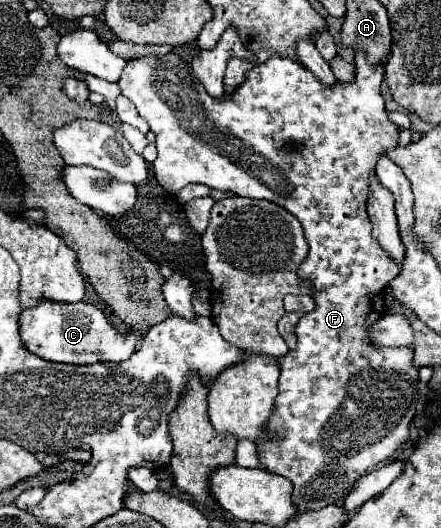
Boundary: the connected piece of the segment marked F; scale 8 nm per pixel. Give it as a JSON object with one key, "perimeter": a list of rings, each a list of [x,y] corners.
{"perimeter":[[[356,51],[356,79],[352,83],[346,83],[346,85],[336,83],[334,87],[324,87],[306,67],[302,67],[300,63],[296,63],[288,57],[270,57],[266,63],[262,63],[256,69],[246,73],[246,81],[234,91],[234,97],[228,95],[222,101],[216,101],[214,97],[210,97],[204,91],[202,83],[196,79],[196,75],[192,73],[188,63],[184,63],[174,53],[166,53],[166,55],[148,55],[142,59],[128,61],[128,65],[122,71],[120,83],[118,83],[122,89],[122,95],[126,95],[136,105],[138,113],[148,121],[150,131],[154,131],[154,135],[156,135],[158,159],[154,161],[154,175],[156,175],[158,183],[168,193],[178,193],[188,183],[204,183],[210,189],[234,191],[236,195],[252,197],[252,199],[268,199],[268,201],[284,207],[286,211],[290,211],[294,217],[298,217],[298,221],[304,227],[304,235],[306,235],[306,241],[310,245],[310,251],[308,251],[308,257],[304,259],[304,263],[298,267],[298,279],[308,281],[314,287],[312,299],[316,301],[316,307],[314,307],[314,311],[306,313],[298,321],[298,327],[294,331],[298,337],[296,349],[292,349],[286,355],[276,359],[280,365],[280,393],[275,399],[274,413],[268,421],[268,431],[272,435],[276,435],[276,439],[260,441],[256,444],[258,446],[258,459],[262,461],[262,465],[270,473],[282,475],[294,483],[292,501],[296,503],[298,511],[322,509],[324,505],[340,503],[354,489],[356,481],[362,475],[372,471],[378,463],[390,459],[408,441],[410,423],[412,423],[414,413],[416,413],[416,399],[418,399],[418,391],[420,391],[420,381],[418,381],[418,369],[412,361],[412,349],[410,347],[376,349],[376,345],[368,345],[368,329],[374,325],[374,321],[378,321],[380,317],[386,315],[384,285],[388,285],[388,281],[392,281],[400,273],[400,267],[392,259],[388,259],[388,255],[382,251],[382,247],[370,235],[370,219],[368,219],[368,211],[366,211],[366,201],[370,195],[370,181],[372,181],[374,171],[376,171],[376,161],[398,145],[398,133],[400,133],[400,127],[396,127],[394,123],[388,121],[388,113],[384,109],[384,99],[380,95],[382,77],[384,77],[384,67],[382,65],[376,65],[376,67],[368,65],[362,51]]]}

